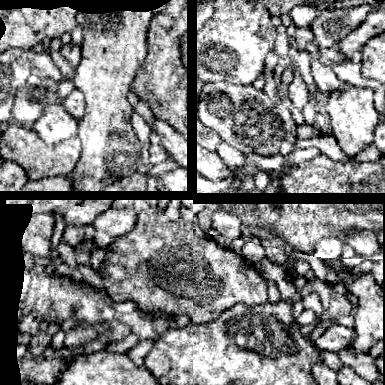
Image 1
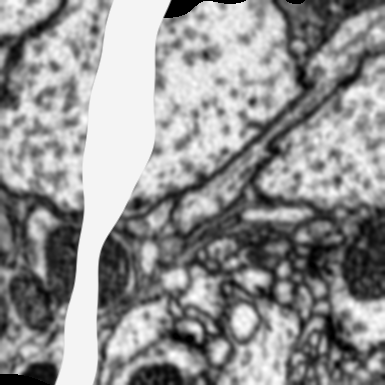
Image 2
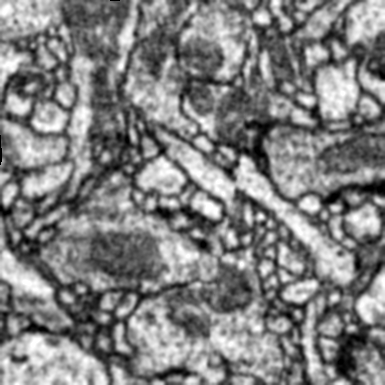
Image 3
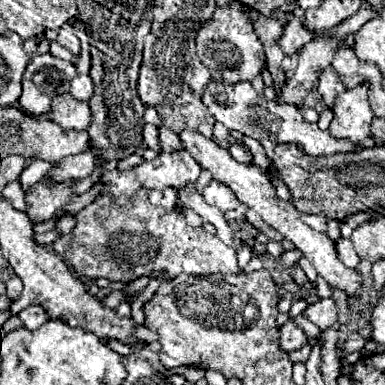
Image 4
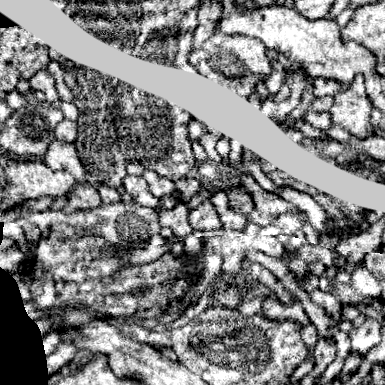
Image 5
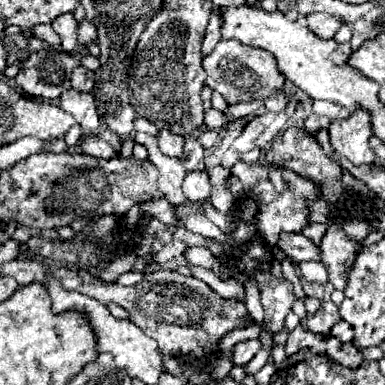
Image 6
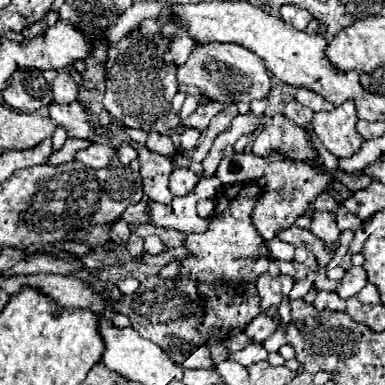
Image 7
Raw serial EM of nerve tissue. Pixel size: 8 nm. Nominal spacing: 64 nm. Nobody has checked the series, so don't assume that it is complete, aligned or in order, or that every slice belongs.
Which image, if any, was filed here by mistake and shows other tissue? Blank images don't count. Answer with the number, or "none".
2

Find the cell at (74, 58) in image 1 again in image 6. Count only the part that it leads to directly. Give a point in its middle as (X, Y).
(66, 26)

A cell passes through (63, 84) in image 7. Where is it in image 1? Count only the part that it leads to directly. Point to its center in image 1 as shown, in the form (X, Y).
(75, 105)

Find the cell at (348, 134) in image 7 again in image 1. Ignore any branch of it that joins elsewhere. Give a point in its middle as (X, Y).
(353, 115)

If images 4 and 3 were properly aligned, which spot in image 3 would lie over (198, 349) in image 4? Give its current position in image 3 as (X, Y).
(180, 355)

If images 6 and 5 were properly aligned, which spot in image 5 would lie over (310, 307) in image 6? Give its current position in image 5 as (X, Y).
(362, 322)

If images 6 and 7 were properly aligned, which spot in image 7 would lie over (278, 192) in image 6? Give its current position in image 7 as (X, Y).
(265, 186)

